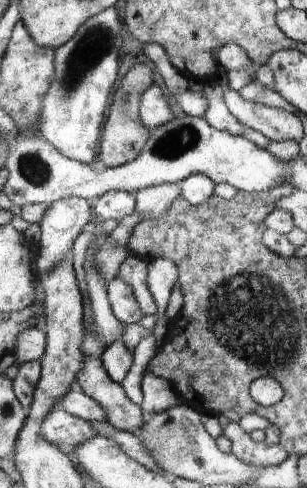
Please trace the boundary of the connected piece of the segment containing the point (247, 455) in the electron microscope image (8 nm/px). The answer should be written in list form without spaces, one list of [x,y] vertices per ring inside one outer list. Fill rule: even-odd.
[[[227,422],[221,432],[230,441],[230,452],[244,464],[265,467],[280,464],[288,457],[278,444],[268,447],[264,443],[255,443],[238,423]]]

